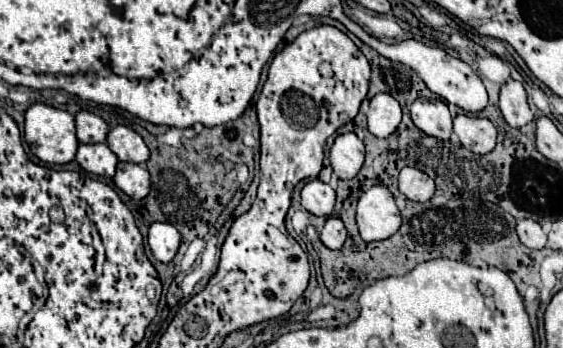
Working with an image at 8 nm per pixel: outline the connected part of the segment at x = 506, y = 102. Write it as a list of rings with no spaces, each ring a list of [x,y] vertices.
[[[507,81],[499,93],[499,109],[505,121],[519,129],[533,121],[533,113],[527,103],[527,93],[519,81]]]

